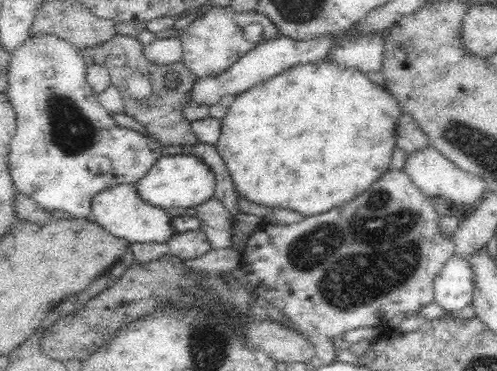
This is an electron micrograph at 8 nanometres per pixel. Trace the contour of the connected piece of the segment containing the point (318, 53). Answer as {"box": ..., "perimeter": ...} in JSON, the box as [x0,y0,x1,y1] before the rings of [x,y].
{"box":[186,35,333,105],"perimeter":[[[280,35],[277,38],[258,44],[252,48],[245,56],[242,56],[234,64],[230,64],[226,70],[216,76],[197,77],[192,84],[192,90],[188,94],[188,104],[186,105],[208,105],[218,104],[224,96],[236,96],[249,88],[273,79],[274,76],[282,74],[291,68],[300,65],[325,61],[328,50],[333,46],[330,35],[316,40],[293,40]]]}

